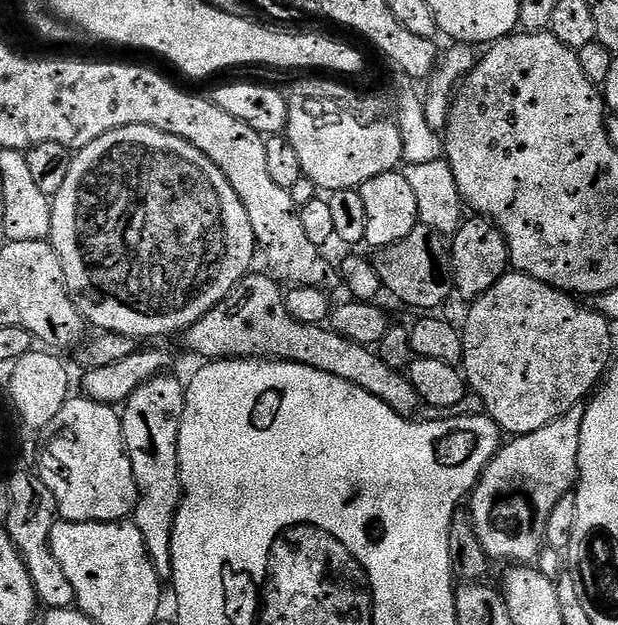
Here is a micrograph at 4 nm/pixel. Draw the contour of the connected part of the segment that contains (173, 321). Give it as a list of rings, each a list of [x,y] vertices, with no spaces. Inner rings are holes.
[[[129,126],[113,130],[100,136],[100,140],[92,140],[92,144],[74,154],[72,168],[68,168],[68,176],[64,179],[60,192],[56,192],[52,199],[52,232],[48,241],[60,256],[70,299],[87,323],[91,327],[98,326],[94,328],[99,331],[123,334],[135,340],[185,332],[193,322],[200,320],[200,316],[220,304],[220,300],[224,300],[224,296],[236,288],[239,280],[251,273],[253,266],[250,265],[254,262],[254,254],[256,258],[256,243],[248,212],[244,212],[244,204],[240,204],[240,196],[236,196],[236,188],[228,184],[224,172],[220,172],[220,168],[216,168],[216,164],[212,164],[212,160],[208,160],[208,156],[204,156],[204,152],[200,152],[200,148],[188,140],[165,134],[151,126]]]

